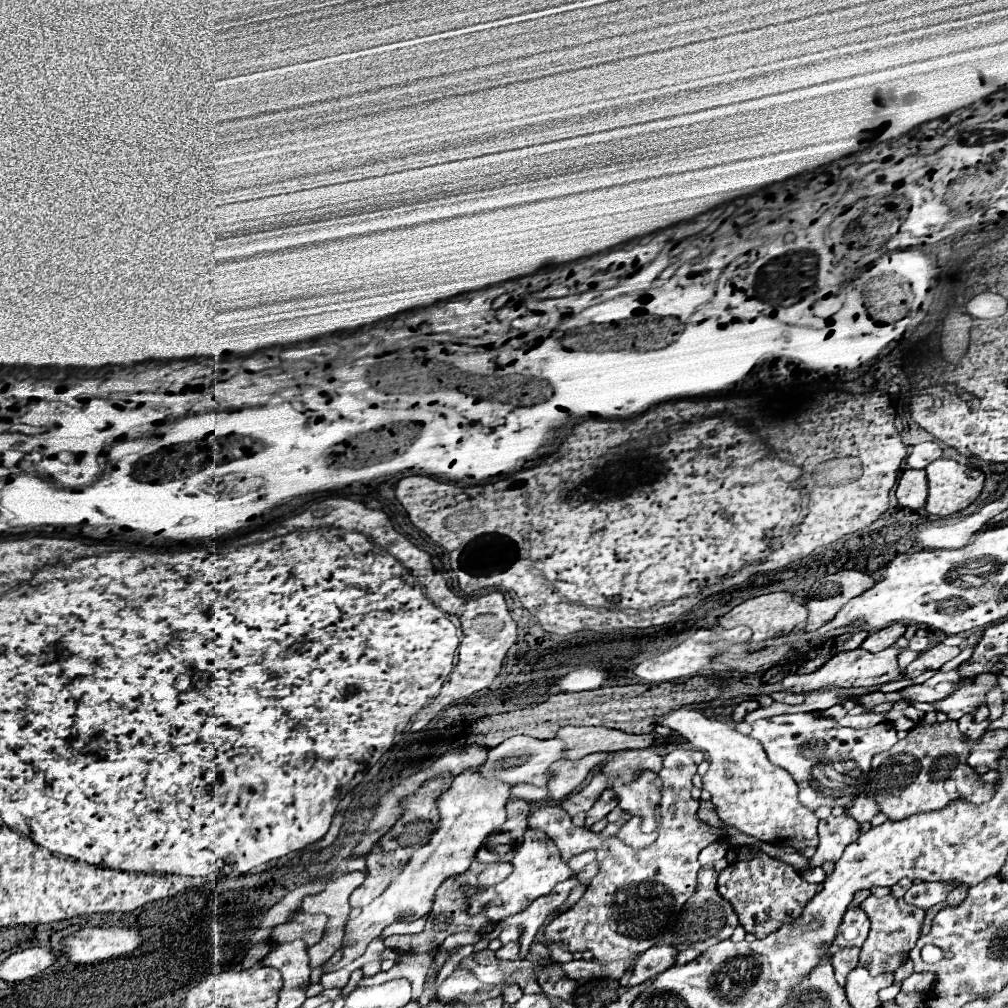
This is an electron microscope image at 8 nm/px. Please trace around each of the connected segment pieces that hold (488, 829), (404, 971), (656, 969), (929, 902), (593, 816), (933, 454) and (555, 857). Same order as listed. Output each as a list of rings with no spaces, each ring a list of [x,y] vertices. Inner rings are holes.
[[[465,770],[463,774],[455,776],[451,788],[437,800],[441,818],[431,840],[413,854],[413,858],[401,868],[401,872],[381,896],[363,906],[361,914],[347,922],[341,964],[349,964],[359,958],[367,944],[377,938],[385,926],[399,920],[417,920],[429,914],[435,890],[441,886],[441,882],[449,876],[465,872],[475,860],[475,852],[485,842],[485,838],[505,822],[505,802],[509,800],[509,788],[509,784],[481,778],[479,770]]]
[[[430,952],[421,954],[404,953],[402,956],[401,965],[395,965],[386,972],[379,972],[369,978],[363,978],[359,982],[359,986],[373,986],[390,981],[394,978],[406,978],[412,984],[414,995],[411,1001],[418,1000],[424,990],[424,982],[426,974],[433,962],[433,953]]]
[[[665,944],[651,946],[647,952],[643,952],[637,958],[637,962],[631,970],[631,978],[629,978],[627,988],[643,984],[643,982],[651,980],[653,976],[657,976],[659,972],[667,970],[675,962],[675,956],[677,956],[677,950],[671,946],[665,946]]]
[[[915,882],[907,894],[903,896],[905,902],[917,906],[917,908],[931,908],[943,900],[947,900],[947,894],[955,888],[955,884],[939,884],[939,882]]]
[[[605,790],[605,792],[599,796],[599,800],[591,806],[591,810],[587,812],[585,826],[587,826],[587,828],[593,826],[593,824],[599,822],[603,816],[607,816],[615,806],[617,806],[617,798],[615,798],[615,794],[613,794],[611,790]]]
[[[923,442],[913,446],[911,454],[907,456],[907,466],[909,468],[925,468],[927,464],[931,464],[933,460],[941,458],[943,450],[937,442]]]
[[[535,830],[525,832],[525,840],[511,864],[513,864],[513,872],[507,876],[507,880],[503,880],[495,886],[471,890],[471,894],[465,894],[465,902],[469,904],[469,908],[467,908],[469,916],[485,914],[491,922],[501,922],[507,916],[523,912],[533,900],[549,894],[557,882],[563,882],[573,874],[569,870],[569,866],[561,862],[561,854],[553,846],[553,842],[547,838],[547,834],[535,832]],[[495,898],[501,898],[501,904],[491,904]]]

